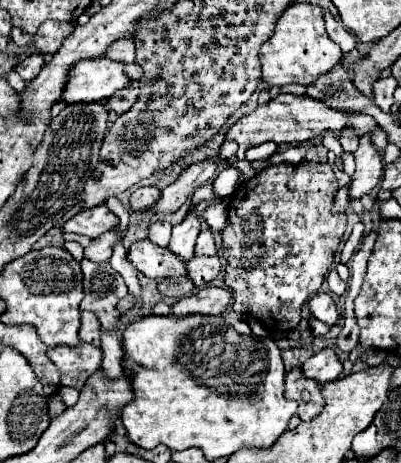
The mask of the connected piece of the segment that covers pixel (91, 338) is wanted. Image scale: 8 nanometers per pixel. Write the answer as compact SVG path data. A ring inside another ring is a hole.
M89 311L81 313L81 327L79 327L79 339L91 345L99 345L99 335L101 335L101 325L97 317Z

